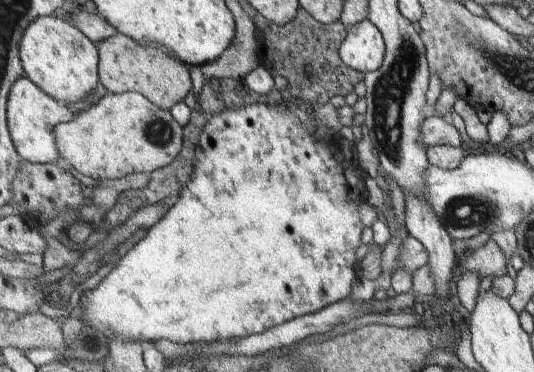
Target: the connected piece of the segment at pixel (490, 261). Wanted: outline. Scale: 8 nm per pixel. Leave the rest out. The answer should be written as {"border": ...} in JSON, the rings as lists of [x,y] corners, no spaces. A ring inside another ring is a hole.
{"border":[[[489,239],[482,249],[469,252],[462,258],[462,271],[476,271],[484,276],[501,277],[508,272],[508,264],[506,264],[506,256],[502,254],[500,246]]]}

